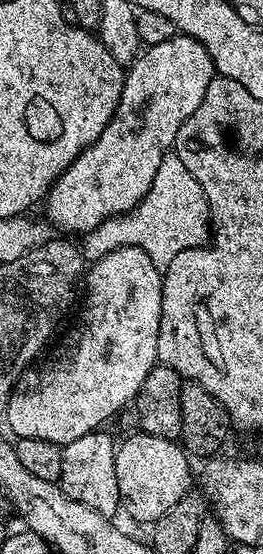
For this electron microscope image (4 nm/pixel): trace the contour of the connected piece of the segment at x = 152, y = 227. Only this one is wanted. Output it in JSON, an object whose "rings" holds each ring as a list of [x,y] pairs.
{"rings":[[[167,155],[141,203],[121,217],[112,217],[85,234],[83,241],[86,242],[81,242],[80,248],[83,258],[93,263],[122,245],[135,245],[145,251],[152,263],[164,267],[176,259],[178,250],[201,249],[211,237],[210,208],[200,183],[192,179],[192,171],[188,171],[176,155]]]}

